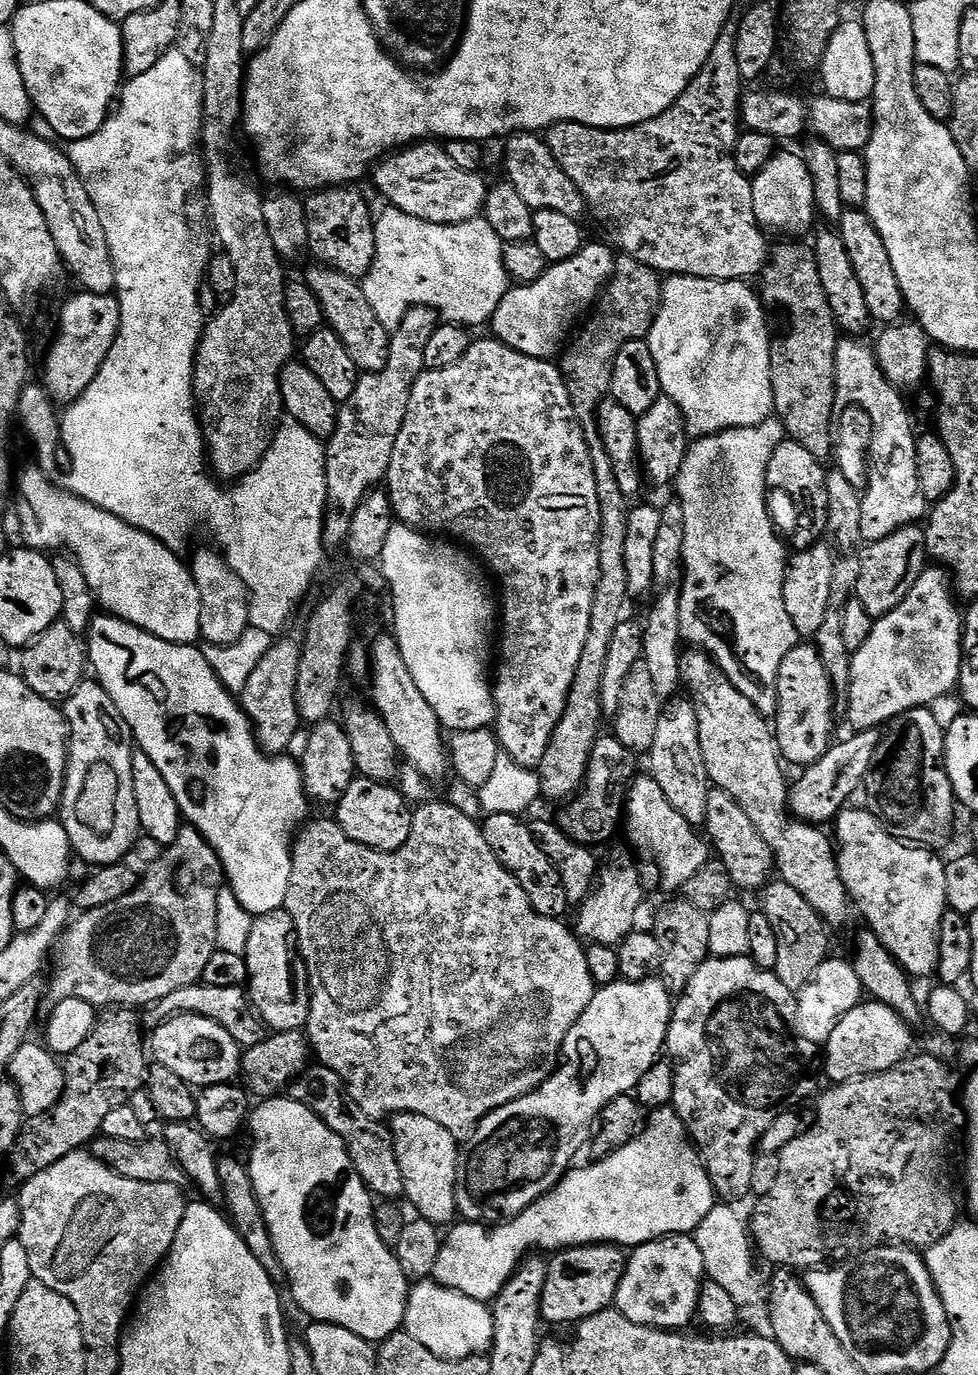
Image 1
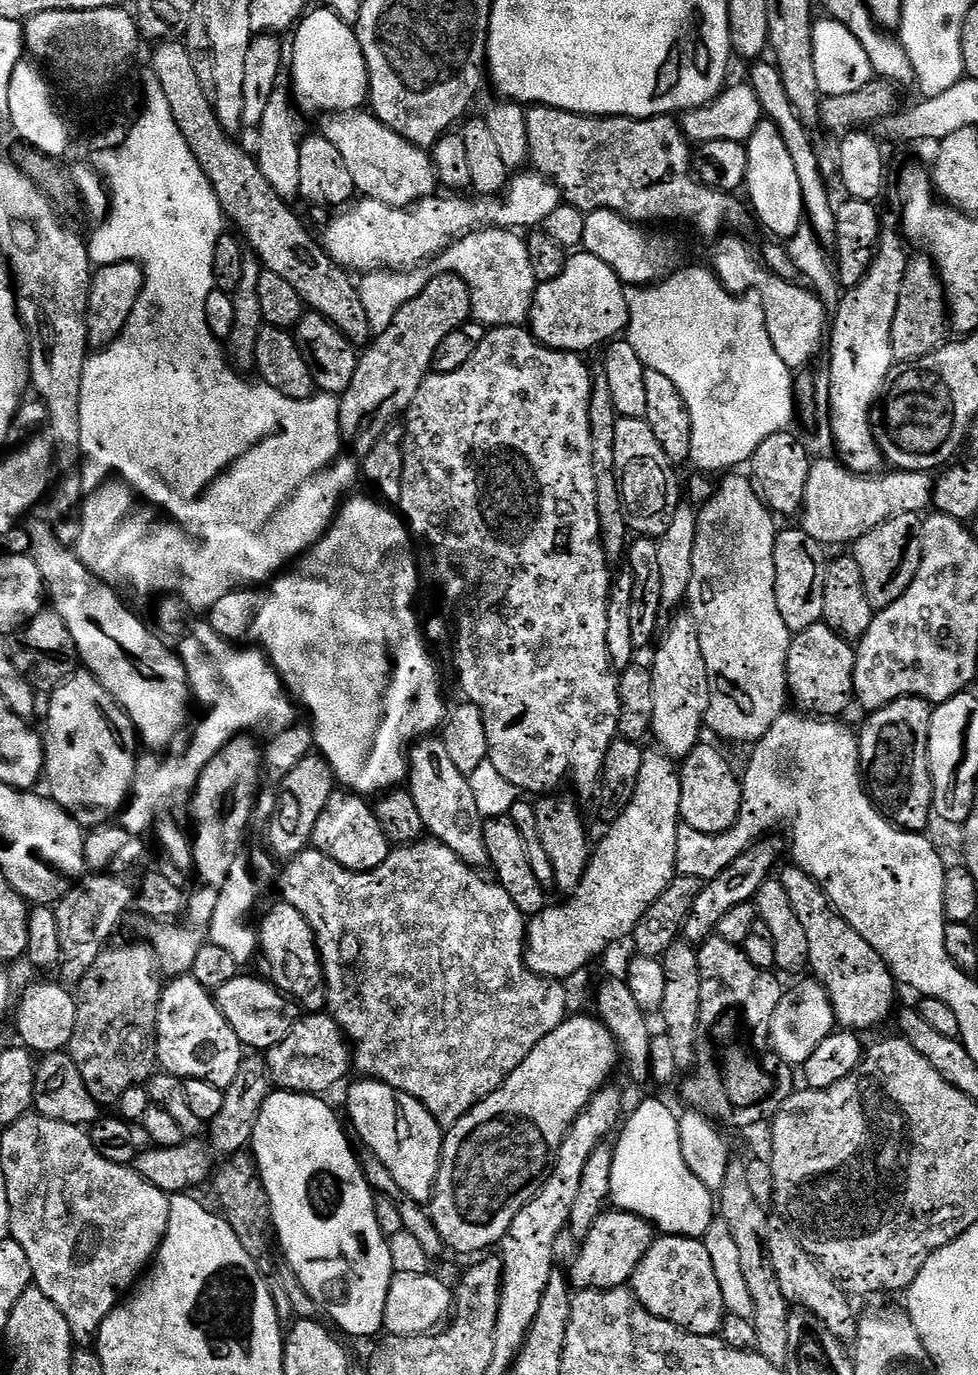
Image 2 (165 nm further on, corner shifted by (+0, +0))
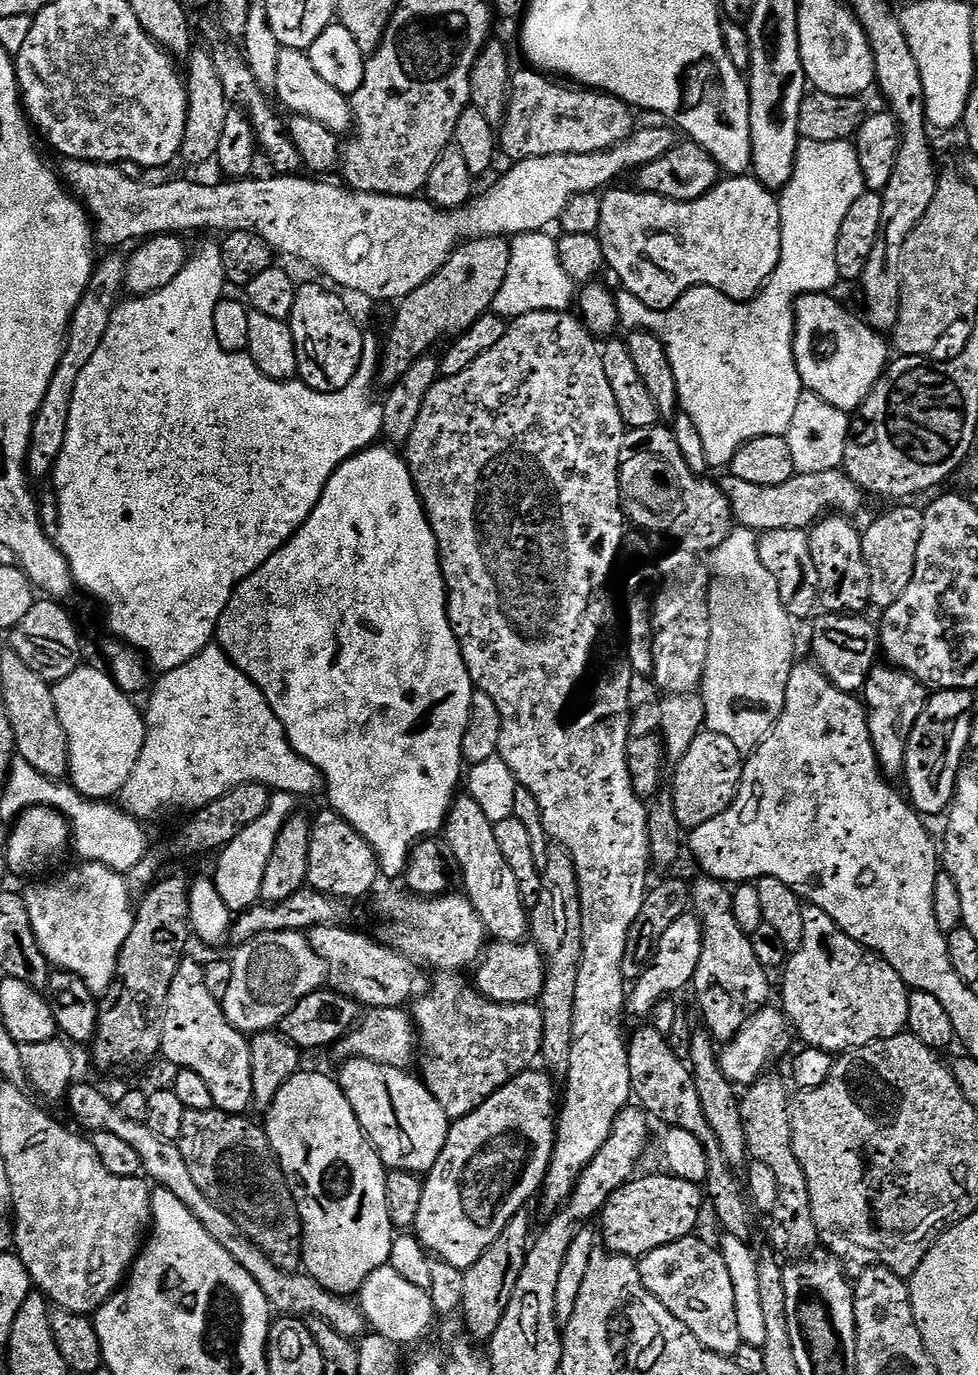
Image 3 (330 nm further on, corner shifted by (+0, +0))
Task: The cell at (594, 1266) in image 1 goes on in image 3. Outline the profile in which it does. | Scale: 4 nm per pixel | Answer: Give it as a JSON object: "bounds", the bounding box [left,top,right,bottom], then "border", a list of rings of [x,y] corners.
{"bounds":[598,1174,706,1258],"border":[[[640,1174],[623,1184],[606,1202],[598,1217],[598,1236],[603,1247],[615,1256],[639,1258],[650,1254],[650,1250],[658,1250],[658,1246],[693,1235],[703,1208],[706,1208],[706,1196],[701,1185],[671,1174]]]}

